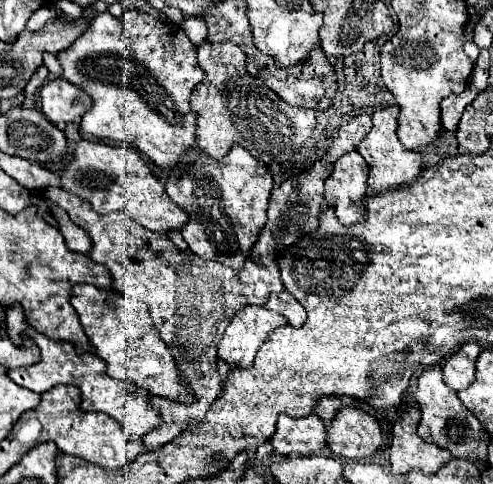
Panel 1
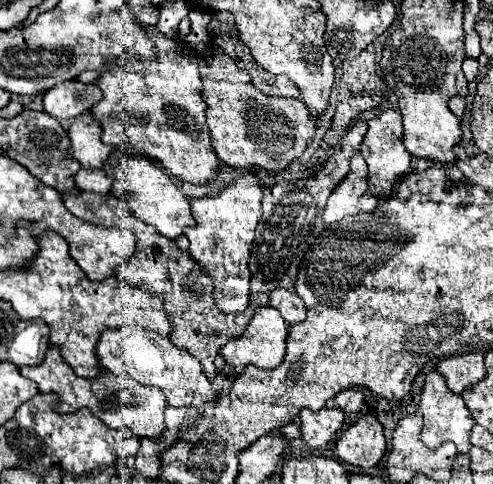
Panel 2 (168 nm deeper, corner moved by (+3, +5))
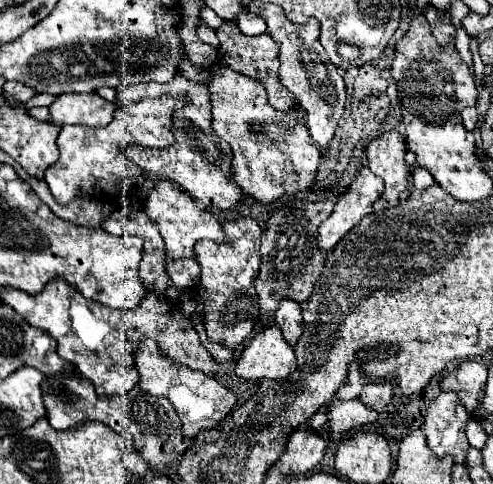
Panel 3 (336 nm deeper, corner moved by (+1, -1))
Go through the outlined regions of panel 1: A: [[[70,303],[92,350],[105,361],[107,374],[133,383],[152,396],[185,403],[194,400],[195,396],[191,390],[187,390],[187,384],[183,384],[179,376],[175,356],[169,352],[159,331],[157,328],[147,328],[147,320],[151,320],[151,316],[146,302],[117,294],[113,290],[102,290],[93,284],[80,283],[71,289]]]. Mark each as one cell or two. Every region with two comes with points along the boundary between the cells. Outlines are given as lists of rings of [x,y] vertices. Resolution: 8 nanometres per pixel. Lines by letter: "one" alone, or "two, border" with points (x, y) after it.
A: one

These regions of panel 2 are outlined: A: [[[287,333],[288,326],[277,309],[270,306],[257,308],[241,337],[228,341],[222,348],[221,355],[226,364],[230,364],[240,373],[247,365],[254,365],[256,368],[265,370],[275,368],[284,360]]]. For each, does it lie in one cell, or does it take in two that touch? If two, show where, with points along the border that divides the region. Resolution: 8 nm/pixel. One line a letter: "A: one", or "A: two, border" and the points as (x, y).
A: one

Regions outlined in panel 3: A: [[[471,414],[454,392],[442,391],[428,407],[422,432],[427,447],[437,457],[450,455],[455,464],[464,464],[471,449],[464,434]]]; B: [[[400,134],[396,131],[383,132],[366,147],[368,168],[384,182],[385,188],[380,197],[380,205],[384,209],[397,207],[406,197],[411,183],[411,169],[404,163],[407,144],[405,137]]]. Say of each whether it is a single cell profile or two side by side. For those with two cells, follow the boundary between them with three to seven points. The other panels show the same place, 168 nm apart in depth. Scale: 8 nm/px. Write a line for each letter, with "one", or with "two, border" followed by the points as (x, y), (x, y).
A: one
B: one

